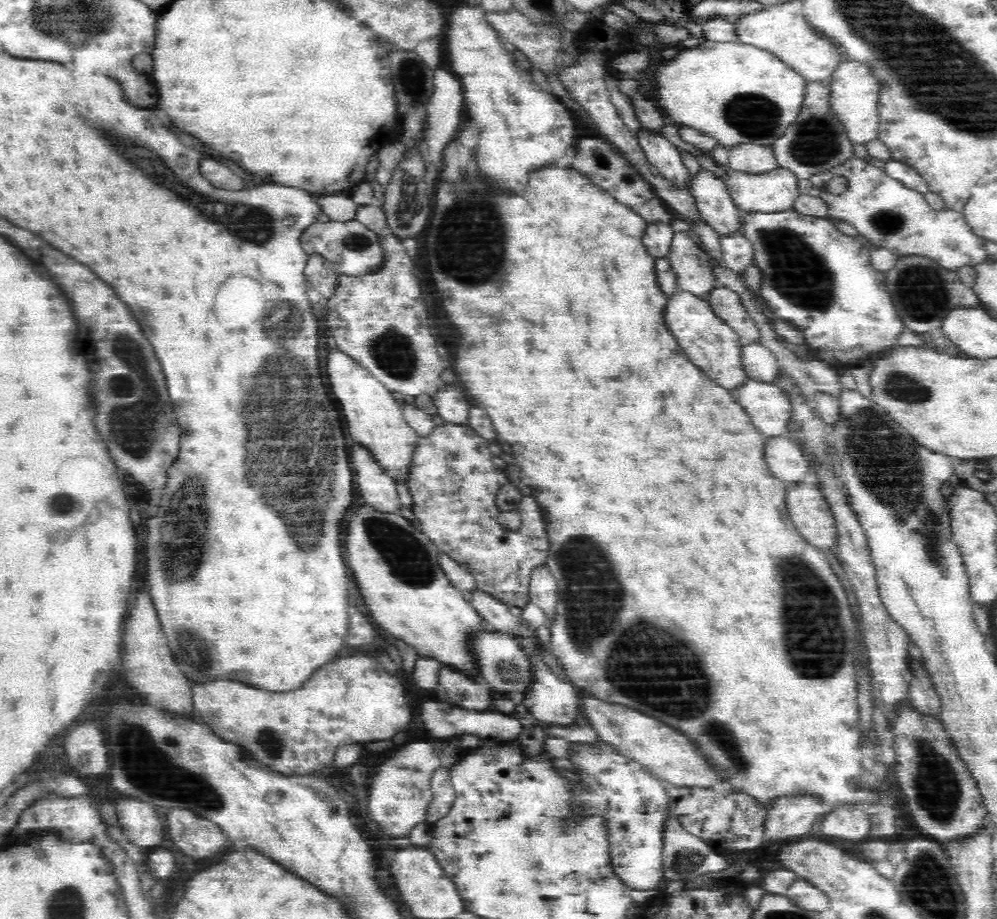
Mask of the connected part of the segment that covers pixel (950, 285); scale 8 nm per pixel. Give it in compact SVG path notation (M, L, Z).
M924 257L902 258L896 262L890 270L890 300L898 306L898 314L902 314L906 326L916 334L928 334L936 328L939 332L948 313L980 305L977 294L958 280L955 271L942 270L936 261Z

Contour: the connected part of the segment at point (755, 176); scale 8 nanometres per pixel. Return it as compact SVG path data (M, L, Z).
M779 166L765 173L729 170L725 184L730 191L735 206L742 212L772 213L793 209L794 202L801 195L798 191L798 180L799 178L791 170Z

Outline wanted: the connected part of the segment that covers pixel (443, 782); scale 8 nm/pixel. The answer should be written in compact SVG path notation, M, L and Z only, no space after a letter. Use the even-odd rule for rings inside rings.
M448 769L436 770L433 774L433 799L427 808L427 818L429 824L436 823L440 818L447 816L450 808L455 801L454 789L451 783L450 773Z

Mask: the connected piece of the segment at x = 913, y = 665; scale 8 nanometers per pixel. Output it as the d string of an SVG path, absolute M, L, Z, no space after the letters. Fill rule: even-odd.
M910 657L907 668L912 671L913 678L907 684L907 697L918 711L939 717L941 700L936 685L925 668L924 658Z

